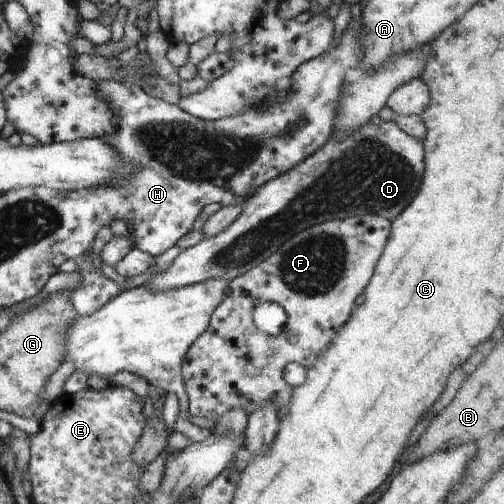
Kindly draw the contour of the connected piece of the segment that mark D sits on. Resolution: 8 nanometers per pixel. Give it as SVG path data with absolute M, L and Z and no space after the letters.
M370 122L365 123L360 129L354 130L352 133L340 133L337 129L334 130L331 138L327 141L325 146L319 149L313 156L310 156L307 160L296 166L293 170L290 170L287 174L274 178L271 182L264 184L258 188L243 205L243 212L238 216L227 228L219 231L218 234L212 237L206 237L196 246L192 246L188 249L182 249L181 252L176 256L175 260L172 260L171 266L166 271L160 273L153 273L143 286L149 289L149 292L167 292L171 289L180 289L186 286L199 284L210 280L221 280L232 281L234 278L249 272L255 265L258 265L262 260L268 259L274 252L278 251L278 248L286 241L289 240L294 234L301 232L309 227L314 227L316 224L324 223L325 221L335 219L346 219L357 215L375 215L386 218L391 222L394 221L400 212L403 212L414 199L414 196L418 193L422 178L424 175L424 164L423 164L423 144L422 142L414 139L412 136L405 134L397 125L396 122L380 122L378 126L371 124Z

